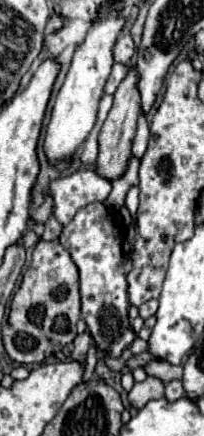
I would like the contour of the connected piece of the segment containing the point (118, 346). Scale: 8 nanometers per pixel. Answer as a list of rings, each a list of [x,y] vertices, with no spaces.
[[[89,203],[83,207],[69,225],[63,227],[59,243],[69,251],[81,275],[81,317],[87,321],[87,329],[97,347],[115,357],[131,345],[135,333],[127,319],[127,273],[121,263],[123,233],[115,215],[103,203]]]

